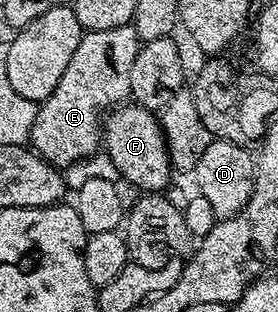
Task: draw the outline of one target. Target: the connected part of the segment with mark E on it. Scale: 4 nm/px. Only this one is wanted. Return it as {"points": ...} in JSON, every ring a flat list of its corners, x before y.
{"points":[[131,25,85,31,82,41,78,41,78,49,74,49,74,57,70,57,70,65,66,65,66,73,62,73,62,81,58,81,54,93,38,106,30,138,31,150,57,169,65,169,72,162,99,152,102,116,131,96,130,69,134,69,134,57,138,57,141,46]]}

